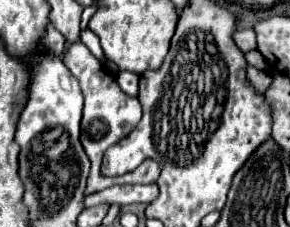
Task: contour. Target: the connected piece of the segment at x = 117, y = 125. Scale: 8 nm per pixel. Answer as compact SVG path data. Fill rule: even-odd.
M72 43L64 57L64 65L70 69L70 73L80 81L80 89L84 93L84 111L82 111L82 133L80 133L80 143L92 163L90 175L88 175L88 185L86 185L86 195L108 189L112 185L122 185L122 183L154 183L160 177L160 165L158 163L140 163L134 173L122 175L122 177L102 177L100 175L100 149L108 149L116 139L126 137L142 119L142 107L136 97L126 95L112 73L108 73L102 63L80 43Z

